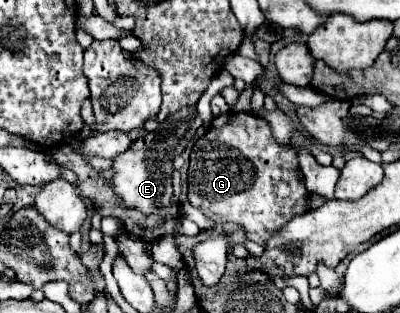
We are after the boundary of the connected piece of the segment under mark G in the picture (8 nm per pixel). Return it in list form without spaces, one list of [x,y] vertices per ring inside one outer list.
[[[230,111],[226,115],[216,117],[210,123],[206,135],[200,137],[192,147],[190,171],[188,171],[188,199],[214,223],[234,221],[246,229],[250,241],[266,245],[268,239],[276,235],[290,219],[310,211],[308,205],[310,193],[306,189],[306,181],[300,179],[298,173],[300,173],[298,151],[288,145],[280,145],[274,139],[268,121],[252,113]]]

